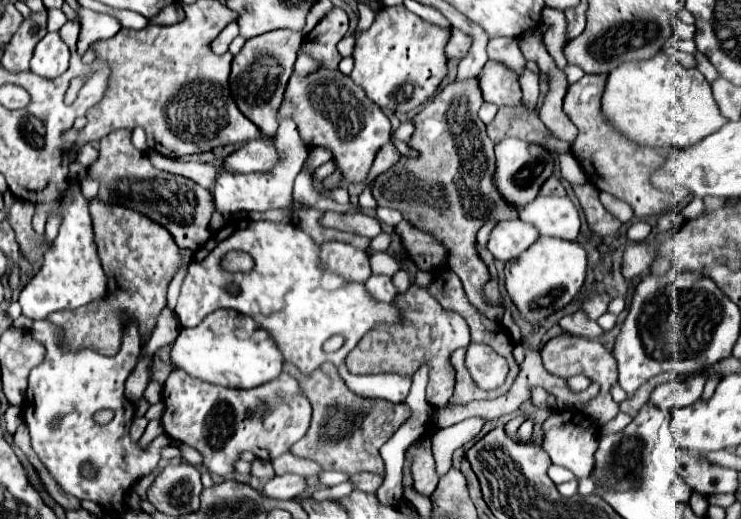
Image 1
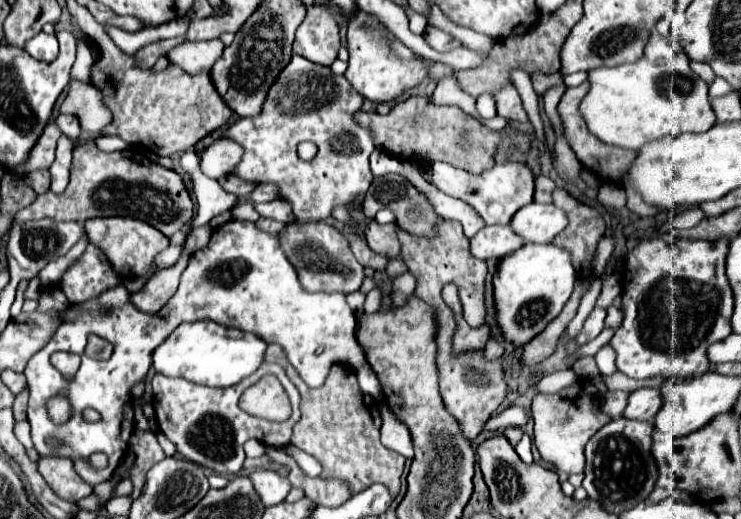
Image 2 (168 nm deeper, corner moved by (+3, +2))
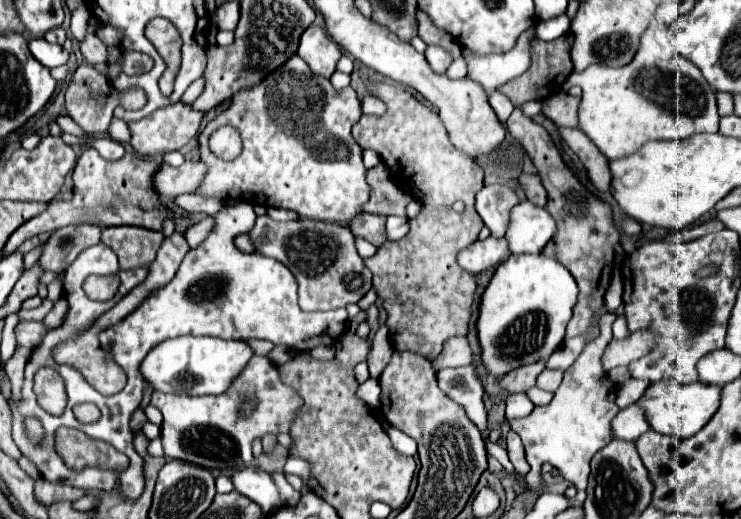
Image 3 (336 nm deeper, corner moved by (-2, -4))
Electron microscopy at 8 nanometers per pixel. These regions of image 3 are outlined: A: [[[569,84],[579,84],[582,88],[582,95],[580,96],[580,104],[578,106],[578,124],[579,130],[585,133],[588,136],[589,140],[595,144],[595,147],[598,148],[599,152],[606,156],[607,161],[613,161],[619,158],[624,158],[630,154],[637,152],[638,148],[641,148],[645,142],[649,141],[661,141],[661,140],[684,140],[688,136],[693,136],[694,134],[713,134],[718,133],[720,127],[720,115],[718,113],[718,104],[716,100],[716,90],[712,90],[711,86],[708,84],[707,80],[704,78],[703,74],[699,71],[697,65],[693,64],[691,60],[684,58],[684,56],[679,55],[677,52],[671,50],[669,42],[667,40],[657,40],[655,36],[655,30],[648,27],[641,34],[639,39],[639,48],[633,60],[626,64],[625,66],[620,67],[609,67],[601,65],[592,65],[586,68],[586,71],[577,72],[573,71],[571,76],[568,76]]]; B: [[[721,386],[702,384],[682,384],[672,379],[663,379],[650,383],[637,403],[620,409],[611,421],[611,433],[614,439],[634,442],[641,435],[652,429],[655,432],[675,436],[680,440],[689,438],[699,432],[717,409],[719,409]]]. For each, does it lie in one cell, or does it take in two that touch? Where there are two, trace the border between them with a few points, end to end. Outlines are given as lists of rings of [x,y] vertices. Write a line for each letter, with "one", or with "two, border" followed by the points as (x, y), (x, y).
A: one
B: two, border (637, 403), (644, 416), (650, 428)

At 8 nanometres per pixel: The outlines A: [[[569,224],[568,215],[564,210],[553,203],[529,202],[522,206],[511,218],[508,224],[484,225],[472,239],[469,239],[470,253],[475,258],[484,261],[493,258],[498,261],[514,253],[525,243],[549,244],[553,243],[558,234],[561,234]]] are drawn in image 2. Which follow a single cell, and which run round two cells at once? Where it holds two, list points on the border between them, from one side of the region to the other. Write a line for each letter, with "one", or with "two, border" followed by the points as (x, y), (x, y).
A: two, border (509, 222), (517, 232), (525, 242)

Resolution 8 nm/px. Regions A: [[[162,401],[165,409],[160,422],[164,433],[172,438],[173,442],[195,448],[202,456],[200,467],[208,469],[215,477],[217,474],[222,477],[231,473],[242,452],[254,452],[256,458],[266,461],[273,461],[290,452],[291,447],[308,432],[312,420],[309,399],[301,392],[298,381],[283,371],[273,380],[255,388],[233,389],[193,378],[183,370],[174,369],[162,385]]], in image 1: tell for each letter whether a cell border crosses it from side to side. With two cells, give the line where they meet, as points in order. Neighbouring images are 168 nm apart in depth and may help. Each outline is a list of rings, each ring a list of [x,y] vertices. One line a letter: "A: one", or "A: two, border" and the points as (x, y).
A: one

